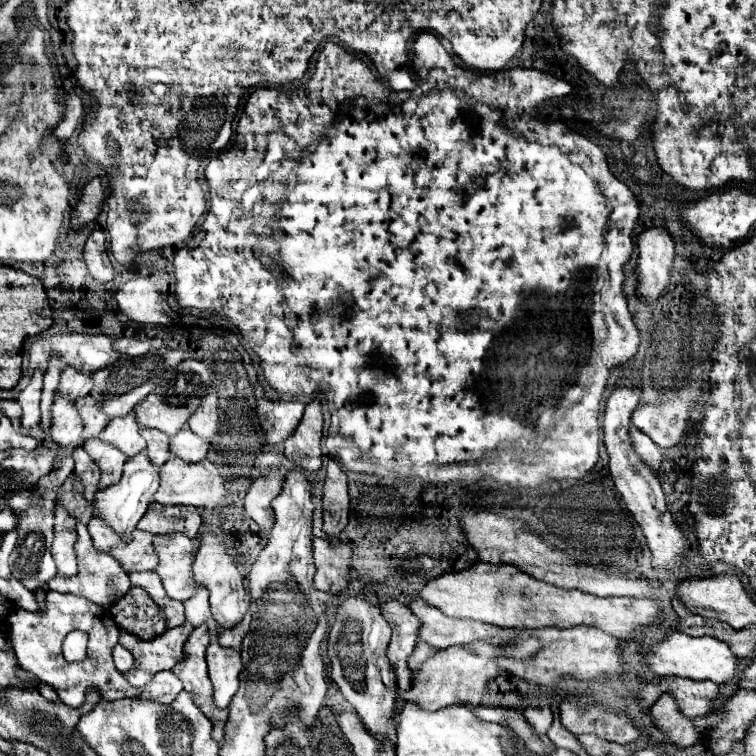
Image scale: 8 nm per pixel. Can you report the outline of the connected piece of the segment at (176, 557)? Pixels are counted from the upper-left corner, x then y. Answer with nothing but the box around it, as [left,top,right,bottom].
[154,536,198,600]

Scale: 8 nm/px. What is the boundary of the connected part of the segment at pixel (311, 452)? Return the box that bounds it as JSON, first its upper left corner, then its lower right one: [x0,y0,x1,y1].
[284,400,324,458]

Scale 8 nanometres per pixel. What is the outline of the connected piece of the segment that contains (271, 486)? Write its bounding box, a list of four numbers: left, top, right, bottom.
[244,470,284,532]

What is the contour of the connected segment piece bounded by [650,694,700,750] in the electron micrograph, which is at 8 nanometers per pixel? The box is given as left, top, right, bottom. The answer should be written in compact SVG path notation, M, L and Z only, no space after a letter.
M664 694L656 700L656 704L650 708L650 716L654 726L662 730L680 750L696 744L700 738L700 732L692 726L692 720L678 710L670 694Z

